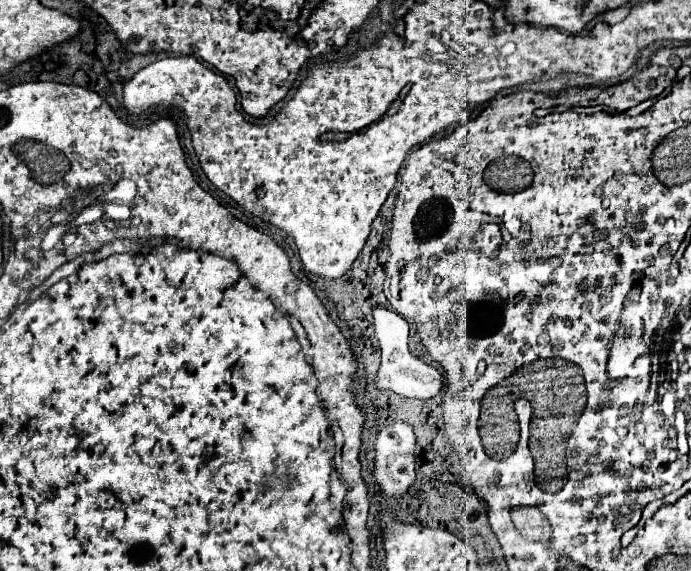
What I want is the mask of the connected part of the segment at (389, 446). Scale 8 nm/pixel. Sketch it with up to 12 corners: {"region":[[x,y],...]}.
{"region":[[392,422],[376,438],[374,476],[386,498],[416,479],[413,427]]}

